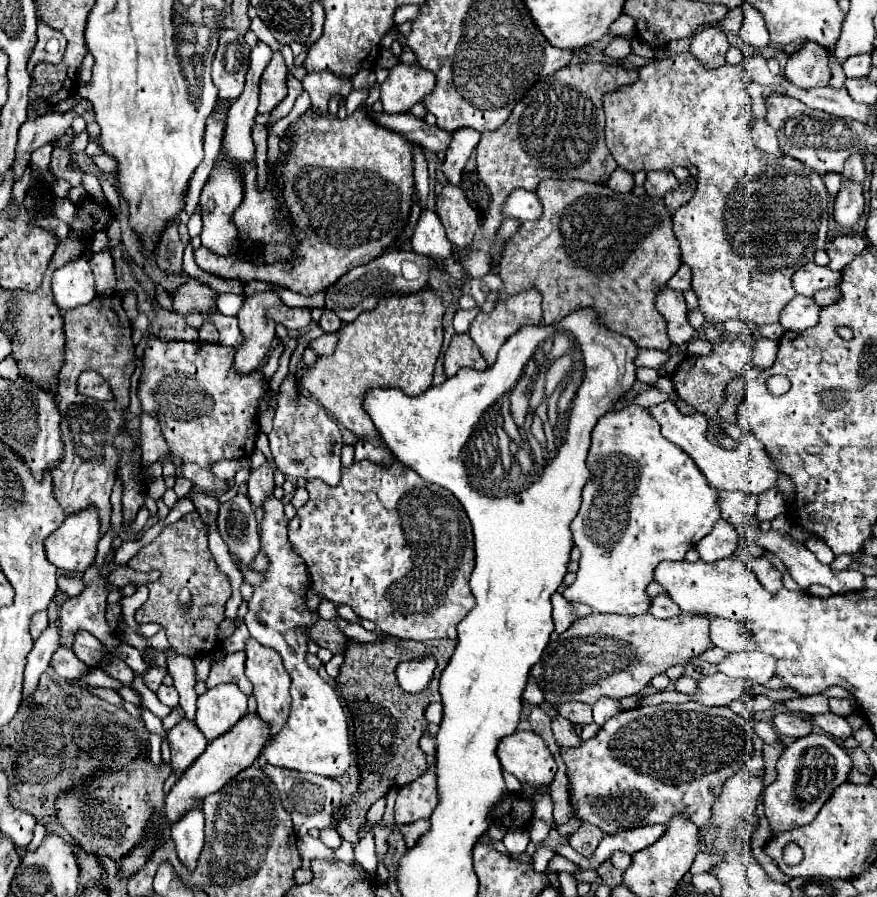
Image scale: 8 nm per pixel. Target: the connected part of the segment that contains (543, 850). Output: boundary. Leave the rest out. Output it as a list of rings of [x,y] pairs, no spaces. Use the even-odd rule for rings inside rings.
[[[540,847],[540,849],[534,853],[534,857],[532,857],[532,867],[534,867],[538,873],[546,873],[548,863],[550,863],[552,857],[554,857],[554,851],[550,851],[548,847]]]

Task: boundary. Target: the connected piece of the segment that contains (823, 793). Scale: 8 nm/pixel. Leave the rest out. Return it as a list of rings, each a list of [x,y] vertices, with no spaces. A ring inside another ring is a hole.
[[[810,733],[792,741],[776,763],[778,777],[764,789],[764,815],[772,827],[772,833],[786,831],[810,823],[820,807],[828,801],[832,791],[842,785],[850,773],[852,761],[842,747],[838,747],[828,735]],[[782,793],[786,797],[782,797]]]

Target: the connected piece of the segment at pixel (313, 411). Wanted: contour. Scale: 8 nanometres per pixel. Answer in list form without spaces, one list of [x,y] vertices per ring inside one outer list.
[[[286,377],[280,387],[282,393],[278,397],[274,427],[268,435],[270,449],[278,469],[282,469],[284,475],[292,477],[300,477],[302,475],[300,469],[310,469],[310,477],[318,477],[328,485],[338,485],[342,467],[340,463],[342,435],[336,421],[332,421],[318,403],[310,401],[298,391],[294,377]]]

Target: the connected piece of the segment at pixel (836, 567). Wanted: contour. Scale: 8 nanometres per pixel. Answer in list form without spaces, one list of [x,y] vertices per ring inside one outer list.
[[[836,555],[834,561],[830,563],[830,569],[832,569],[834,573],[840,573],[840,571],[844,571],[844,569],[850,569],[852,563],[854,563],[852,555]]]

